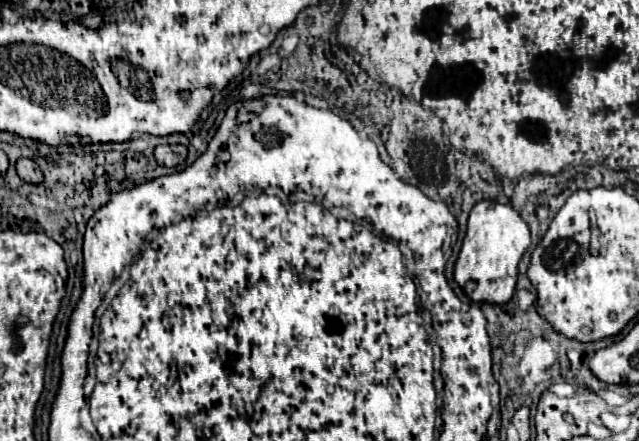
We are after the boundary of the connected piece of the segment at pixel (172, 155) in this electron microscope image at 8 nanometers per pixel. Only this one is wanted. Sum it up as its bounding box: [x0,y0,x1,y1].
[154,144,186,166]

